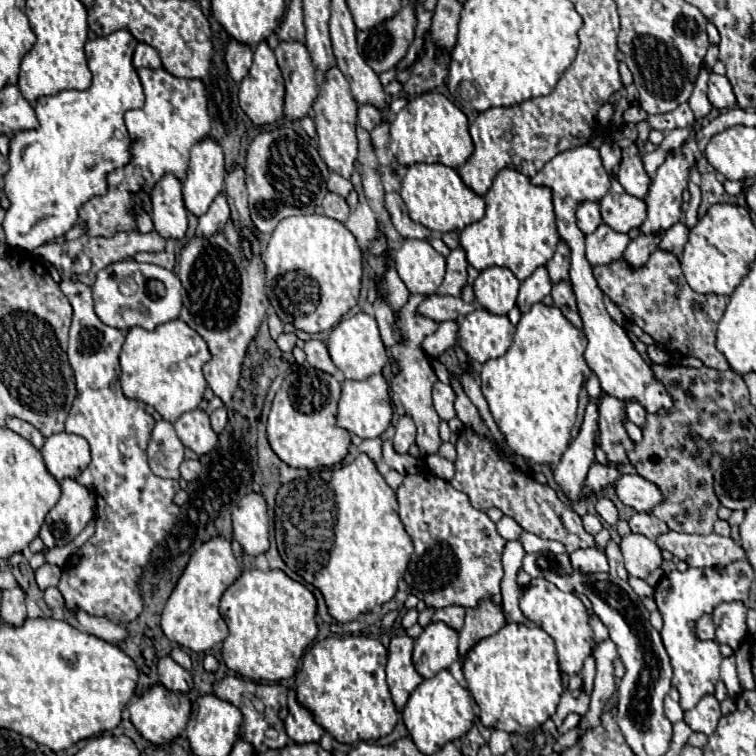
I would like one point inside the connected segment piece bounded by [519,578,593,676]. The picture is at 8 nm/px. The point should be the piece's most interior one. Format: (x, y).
(563, 616)

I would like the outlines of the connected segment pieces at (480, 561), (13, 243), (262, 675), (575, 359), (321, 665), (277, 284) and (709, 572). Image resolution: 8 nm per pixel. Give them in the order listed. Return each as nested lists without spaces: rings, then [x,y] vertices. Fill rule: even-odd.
[[[423,470],[405,476],[397,500],[399,518],[415,546],[405,572],[411,594],[435,610],[447,606],[475,608],[481,600],[501,602],[501,554],[507,542],[497,534],[493,520],[471,506],[467,494]]]
[[[115,30],[115,32],[107,34],[107,36],[89,40],[89,42],[85,44],[85,56],[87,56],[87,60],[89,60],[89,70],[93,72],[93,84],[91,84],[87,90],[83,90],[83,92],[79,92],[79,90],[63,90],[63,92],[57,92],[57,94],[53,94],[53,96],[43,96],[43,98],[39,98],[37,104],[35,104],[35,114],[37,114],[37,120],[39,120],[39,128],[37,128],[35,132],[19,132],[19,134],[15,134],[15,136],[11,138],[11,152],[9,152],[9,166],[11,166],[11,168],[9,168],[9,172],[5,174],[5,178],[3,178],[3,190],[5,190],[5,194],[7,194],[9,202],[11,202],[11,206],[9,206],[7,214],[5,214],[5,220],[3,220],[3,230],[5,230],[5,240],[7,240],[7,244],[9,244],[11,248],[33,252],[35,248],[43,246],[45,242],[63,236],[67,230],[71,230],[71,228],[77,224],[77,208],[79,208],[83,202],[87,202],[89,198],[93,198],[93,196],[97,196],[97,194],[103,194],[103,192],[107,190],[107,174],[113,172],[113,170],[119,168],[119,166],[125,166],[125,164],[129,162],[129,158],[131,158],[129,144],[131,144],[131,140],[129,140],[129,134],[127,134],[127,128],[125,128],[125,122],[123,122],[123,114],[125,114],[127,110],[135,110],[135,108],[141,108],[141,106],[145,104],[145,94],[143,94],[143,88],[141,88],[137,70],[135,70],[135,66],[133,66],[133,52],[135,52],[135,46],[137,46],[137,44],[139,44],[137,38],[135,38],[129,30]],[[43,220],[47,220],[47,224],[45,224],[45,226],[43,226],[43,224],[39,226],[39,222],[43,222]],[[63,220],[67,222],[67,230],[57,230],[57,222],[63,222]]]
[[[243,570],[243,574],[223,592],[219,606],[219,612],[229,626],[229,636],[221,650],[225,666],[251,680],[279,682],[291,678],[303,652],[317,636],[315,610],[317,600],[311,590],[291,580],[283,570]]]
[[[533,304],[529,312],[525,312],[517,324],[511,348],[495,360],[487,360],[481,368],[481,390],[491,408],[491,414],[505,436],[507,446],[525,458],[527,464],[549,464],[555,466],[559,456],[567,450],[571,442],[571,430],[575,426],[577,416],[577,396],[585,384],[587,374],[591,372],[583,352],[587,346],[587,338],[581,330],[577,330],[555,306]]]
[[[347,634],[315,642],[313,648],[305,652],[295,678],[297,702],[341,744],[379,740],[387,736],[399,720],[385,682],[385,664],[387,648],[369,636]]]
[[[293,216],[279,222],[269,238],[265,252],[261,254],[265,264],[265,290],[271,306],[283,324],[291,322],[297,330],[315,334],[321,330],[331,330],[343,314],[347,314],[359,298],[361,276],[363,276],[363,256],[357,246],[355,236],[337,220],[327,216]]]
[[[747,560],[731,562],[723,568],[723,572],[717,572],[715,568],[689,568],[687,572],[673,570],[671,574],[665,574],[659,584],[655,586],[655,602],[659,606],[659,612],[663,616],[663,630],[661,638],[667,648],[667,654],[671,658],[673,666],[673,686],[681,694],[681,708],[691,710],[695,704],[705,696],[715,692],[715,684],[719,682],[719,664],[723,660],[719,652],[719,644],[713,640],[703,642],[695,636],[695,622],[703,616],[713,612],[713,608],[721,602],[741,600],[747,602],[749,586],[753,582],[753,568]]]

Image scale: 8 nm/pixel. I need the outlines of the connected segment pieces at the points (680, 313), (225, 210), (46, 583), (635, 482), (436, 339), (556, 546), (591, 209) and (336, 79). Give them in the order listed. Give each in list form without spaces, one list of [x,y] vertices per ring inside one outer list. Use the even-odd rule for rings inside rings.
[[[655,250],[639,270],[629,268],[625,260],[617,260],[607,266],[595,266],[593,274],[599,278],[597,284],[603,294],[607,294],[623,314],[627,314],[643,332],[653,336],[669,354],[695,356],[707,368],[715,370],[729,368],[725,356],[715,348],[717,324],[723,318],[729,296],[693,292],[683,278],[679,260],[671,252]]]
[[[219,194],[211,204],[211,208],[207,210],[207,214],[199,218],[199,226],[195,234],[199,234],[199,238],[209,238],[211,234],[223,232],[223,226],[227,222],[229,222],[229,206],[225,200],[225,194]]]
[[[43,564],[43,566],[35,572],[35,580],[37,580],[39,590],[47,590],[49,586],[57,586],[59,576],[61,576],[61,568],[51,566],[51,564]]]
[[[623,474],[615,486],[615,492],[625,506],[635,508],[637,512],[651,512],[659,506],[659,502],[663,502],[661,490],[641,476]]]
[[[455,320],[440,323],[437,331],[423,341],[423,350],[438,358],[447,349],[457,345],[458,330],[459,325]]]
[[[523,532],[519,542],[523,544],[525,552],[527,554],[533,554],[533,552],[555,552],[555,554],[561,554],[565,552],[565,546],[561,542],[555,542],[555,540],[541,540],[539,536],[535,534],[529,534],[529,532]]]
[[[583,202],[577,210],[577,226],[583,234],[593,234],[597,226],[601,224],[601,214],[599,214],[599,204],[597,202]]]
[[[333,68],[325,74],[325,80],[321,84],[321,92],[313,104],[315,110],[315,124],[317,124],[317,140],[319,140],[319,154],[329,166],[331,172],[351,178],[355,170],[355,160],[357,160],[357,136],[355,136],[355,126],[357,126],[357,102],[351,98],[349,82],[343,78],[339,68]]]

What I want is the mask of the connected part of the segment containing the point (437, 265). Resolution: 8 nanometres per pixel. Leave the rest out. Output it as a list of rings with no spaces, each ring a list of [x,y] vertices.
[[[405,240],[393,254],[395,270],[411,294],[435,294],[445,278],[445,258],[423,240]]]

